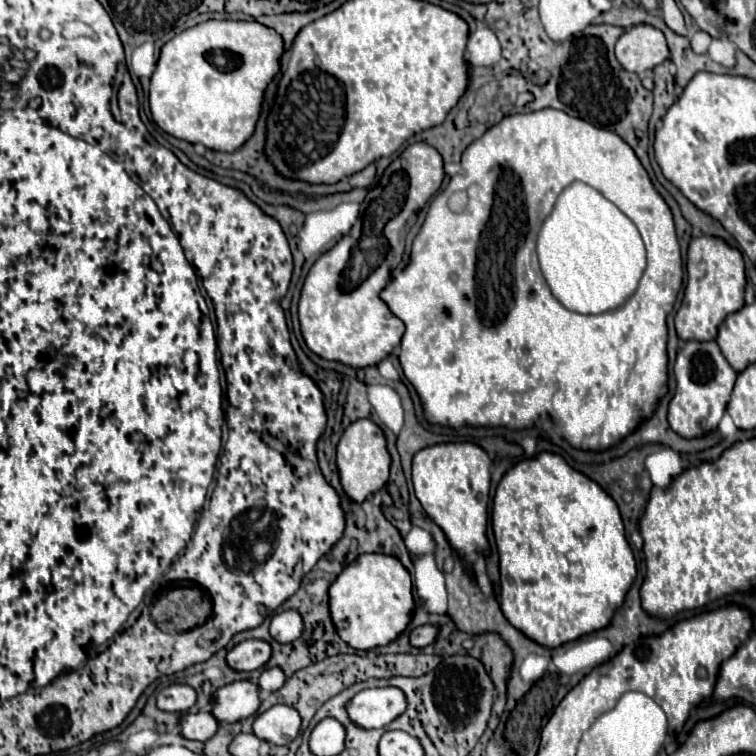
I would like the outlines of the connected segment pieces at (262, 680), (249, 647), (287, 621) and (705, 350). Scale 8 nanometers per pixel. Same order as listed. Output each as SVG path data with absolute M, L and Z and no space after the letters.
M266 668L258 678L258 688L274 692L284 686L284 680L286 680L286 676L284 676L284 672L280 672L280 668Z
M244 640L240 644L236 644L228 654L226 654L226 662L232 670L256 670L262 668L268 662L270 656L270 644L264 640Z
M280 612L270 622L270 636L280 644L290 644L300 636L300 616L296 612Z
M690 340L678 352L674 374L676 374L678 386L668 408L668 422L672 430L678 436L688 438L688 440L708 436L712 430L718 428L718 422L726 412L726 404L730 400L738 372L722 356L716 342Z

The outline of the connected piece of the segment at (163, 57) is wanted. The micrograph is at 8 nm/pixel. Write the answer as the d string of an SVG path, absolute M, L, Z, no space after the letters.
M208 20L194 28L176 34L162 46L158 66L150 84L150 112L154 122L170 136L182 138L190 144L204 144L210 150L234 152L254 132L260 116L260 104L268 82L280 70L284 56L284 42L272 28L264 28L258 22L238 20Z

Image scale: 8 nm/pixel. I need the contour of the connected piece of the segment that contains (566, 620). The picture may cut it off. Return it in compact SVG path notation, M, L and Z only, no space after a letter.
M542 452L504 474L492 504L492 528L500 554L500 608L506 620L544 648L556 648L610 626L636 576L616 502L590 478L574 472L560 456Z

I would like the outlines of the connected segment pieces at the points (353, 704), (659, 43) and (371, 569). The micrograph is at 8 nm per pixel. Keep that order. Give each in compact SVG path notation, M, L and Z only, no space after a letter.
M370 688L370 690L360 690L354 700L346 704L346 712L350 720L364 728L384 728L390 724L396 716L400 716L406 708L404 692L398 688Z
M652 26L630 28L616 44L616 58L624 70L642 74L668 60L666 38Z
M360 554L348 564L328 590L332 624L338 636L356 650L386 646L406 630L412 610L412 580L408 570L388 554Z

